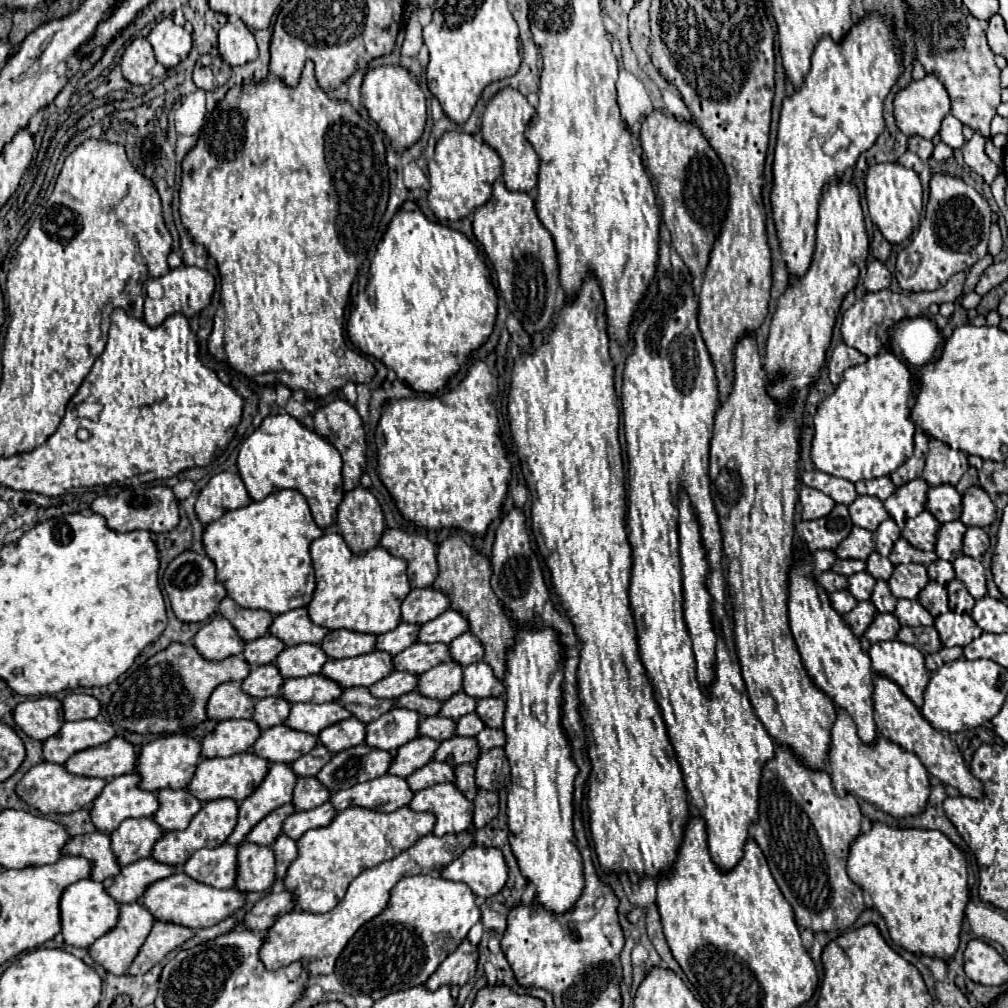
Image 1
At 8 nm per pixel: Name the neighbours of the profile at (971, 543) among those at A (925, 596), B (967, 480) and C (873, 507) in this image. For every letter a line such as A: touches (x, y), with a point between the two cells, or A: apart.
A: apart
B: apart
C: apart

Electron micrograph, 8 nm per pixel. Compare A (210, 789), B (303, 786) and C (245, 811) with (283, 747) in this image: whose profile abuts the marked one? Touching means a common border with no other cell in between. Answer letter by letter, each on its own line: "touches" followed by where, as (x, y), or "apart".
A: touches (260, 756)
B: apart
C: touches (280, 762)

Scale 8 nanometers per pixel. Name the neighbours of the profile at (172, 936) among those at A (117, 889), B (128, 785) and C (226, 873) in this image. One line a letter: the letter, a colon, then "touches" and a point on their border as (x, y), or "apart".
A: apart
B: apart
C: apart

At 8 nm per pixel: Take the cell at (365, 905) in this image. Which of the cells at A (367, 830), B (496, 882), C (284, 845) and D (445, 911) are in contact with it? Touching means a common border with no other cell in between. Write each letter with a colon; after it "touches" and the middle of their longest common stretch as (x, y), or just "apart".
A: touches (358, 875)
B: touches (447, 865)
C: apart
D: touches (381, 911)

